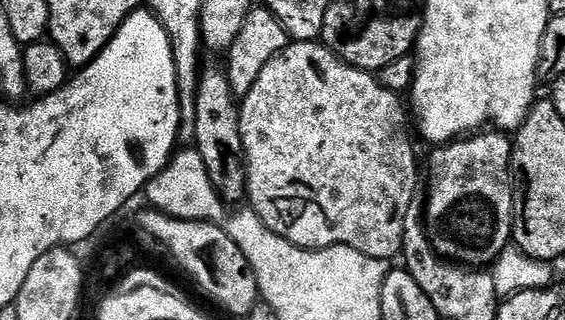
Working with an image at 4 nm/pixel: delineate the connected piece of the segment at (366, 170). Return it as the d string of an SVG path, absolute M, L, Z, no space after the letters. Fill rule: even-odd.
M291 42L283 52L270 59L264 70L260 70L260 78L256 78L252 90L248 90L248 94L240 100L238 117L246 155L246 194L249 207L253 208L267 228L292 242L297 248L351 248L377 260L393 261L393 256L395 259L402 251L404 218L408 218L408 210L415 207L414 191L418 188L418 160L414 157L414 144L410 141L406 116L408 120L408 108L403 97L385 88L375 73L346 64L321 42Z

